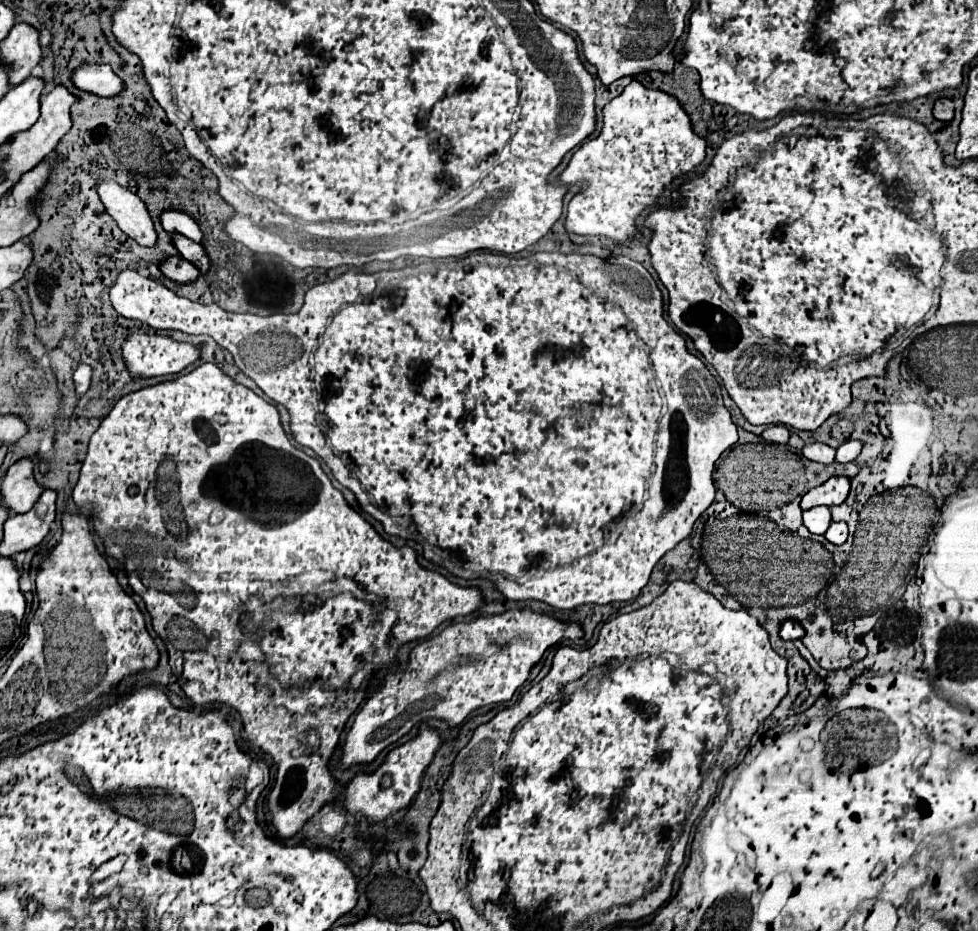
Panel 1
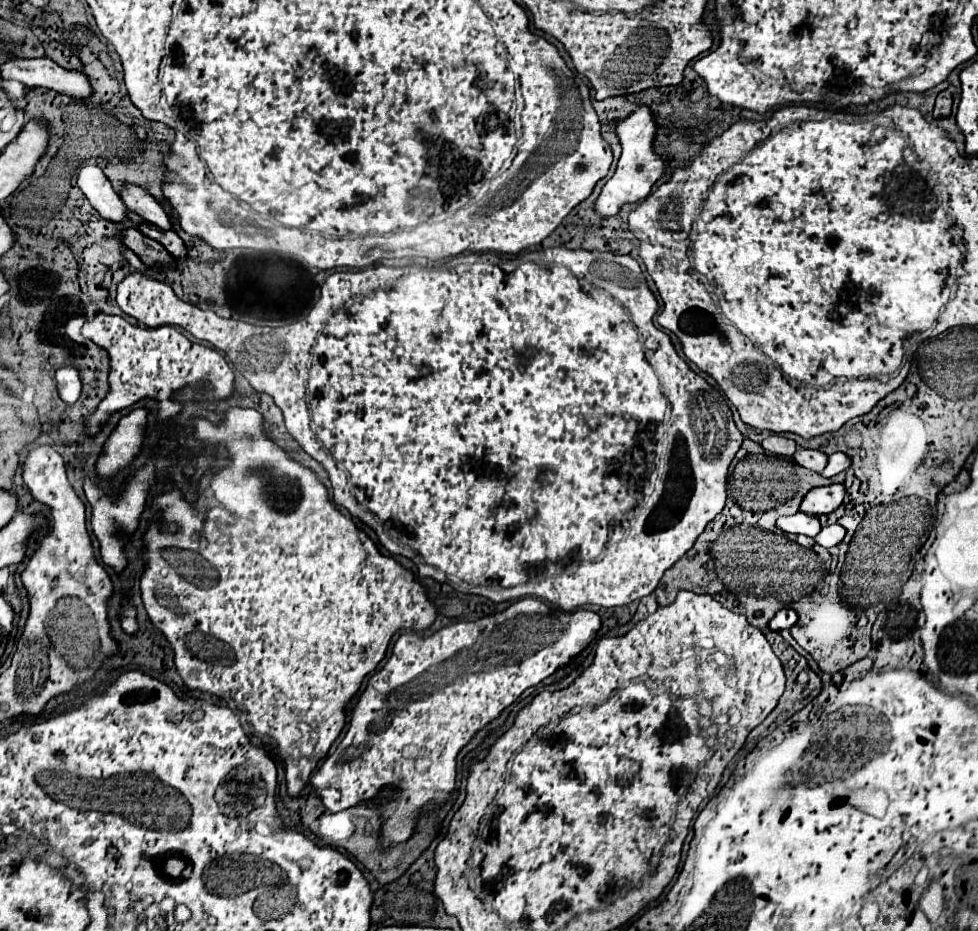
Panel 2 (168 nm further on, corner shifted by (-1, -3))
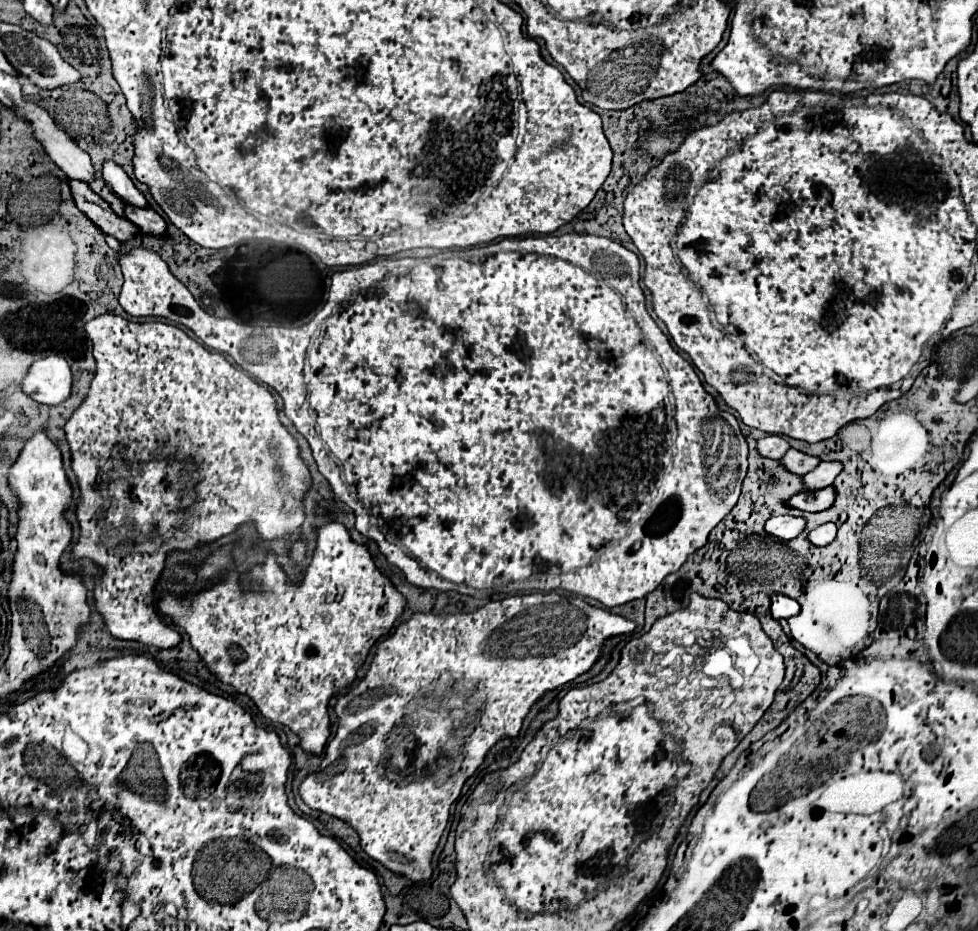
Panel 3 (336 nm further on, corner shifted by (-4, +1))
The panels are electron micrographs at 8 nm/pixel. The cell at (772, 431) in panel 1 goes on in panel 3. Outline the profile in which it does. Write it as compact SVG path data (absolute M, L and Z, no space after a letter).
M766 436L766 438L758 440L758 452L766 458L780 460L788 452L788 448L790 448L790 444L782 436Z

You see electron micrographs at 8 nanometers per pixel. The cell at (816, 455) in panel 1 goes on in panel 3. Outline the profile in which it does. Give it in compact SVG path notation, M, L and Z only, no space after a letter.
M790 448L780 462L782 462L790 472L802 476L802 474L808 474L810 470L814 470L814 468L820 464L820 458L818 458L818 456L808 456L808 454L800 452L800 450Z

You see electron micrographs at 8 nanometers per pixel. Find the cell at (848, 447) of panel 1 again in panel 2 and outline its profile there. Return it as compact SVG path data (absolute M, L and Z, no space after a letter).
M835 452L835 454L831 454L831 456L829 456L829 464L827 464L827 466L825 466L825 470L821 472L821 476L831 478L831 476L835 476L835 474L839 474L839 472L847 470L847 468L849 468L849 464L851 464L851 460L849 460L843 452Z

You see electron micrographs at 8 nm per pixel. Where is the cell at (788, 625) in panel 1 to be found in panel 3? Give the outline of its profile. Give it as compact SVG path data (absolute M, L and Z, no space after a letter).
M776 594L772 596L772 618L774 620L782 620L782 618L792 618L800 612L800 604L788 596Z

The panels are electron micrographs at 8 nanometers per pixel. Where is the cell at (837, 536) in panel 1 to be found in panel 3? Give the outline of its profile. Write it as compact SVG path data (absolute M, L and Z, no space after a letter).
M828 522L828 524L818 526L816 530L810 530L810 532L808 532L808 540L810 540L814 546L826 546L826 544L830 544L830 542L836 538L836 532L838 532L836 524Z

